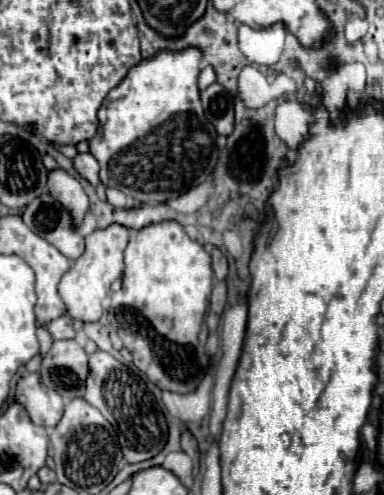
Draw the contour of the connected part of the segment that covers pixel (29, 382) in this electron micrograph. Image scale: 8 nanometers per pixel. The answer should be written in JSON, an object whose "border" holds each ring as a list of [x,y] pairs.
{"border":[[[28,373],[16,385],[16,401],[26,407],[32,423],[42,427],[54,427],[64,411],[64,399],[44,387],[38,373]]]}

